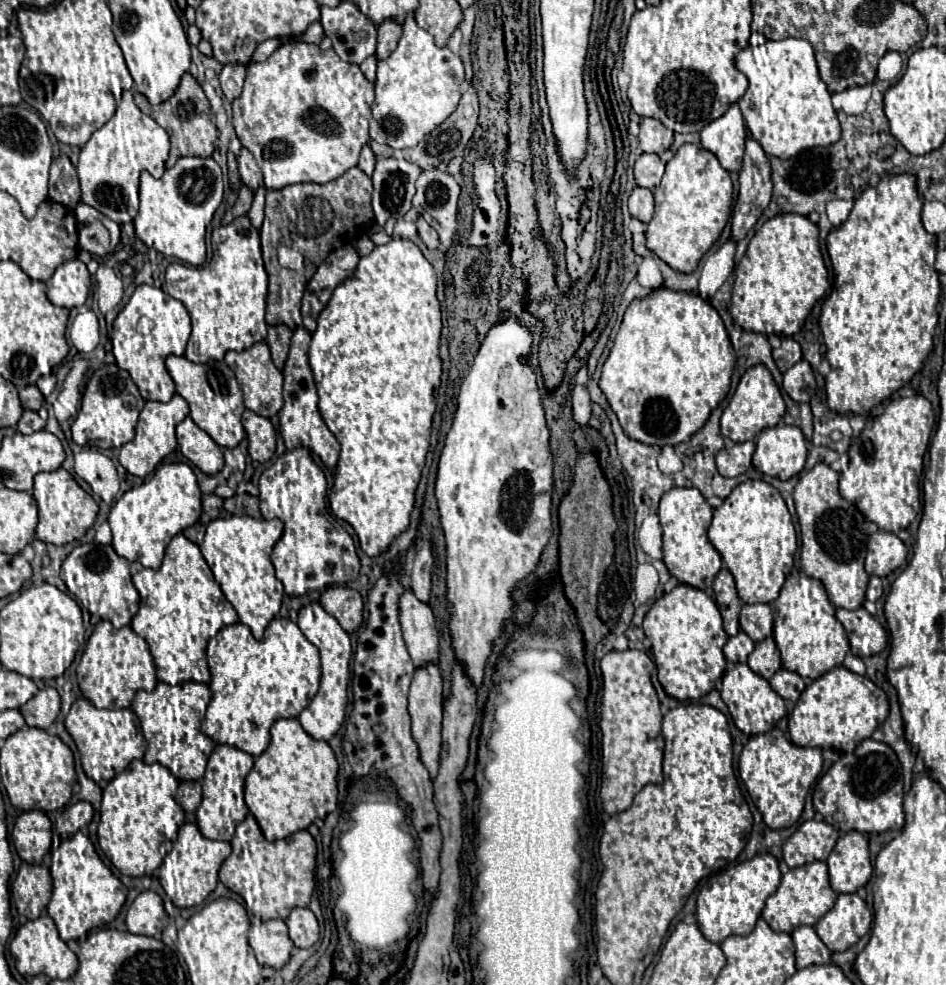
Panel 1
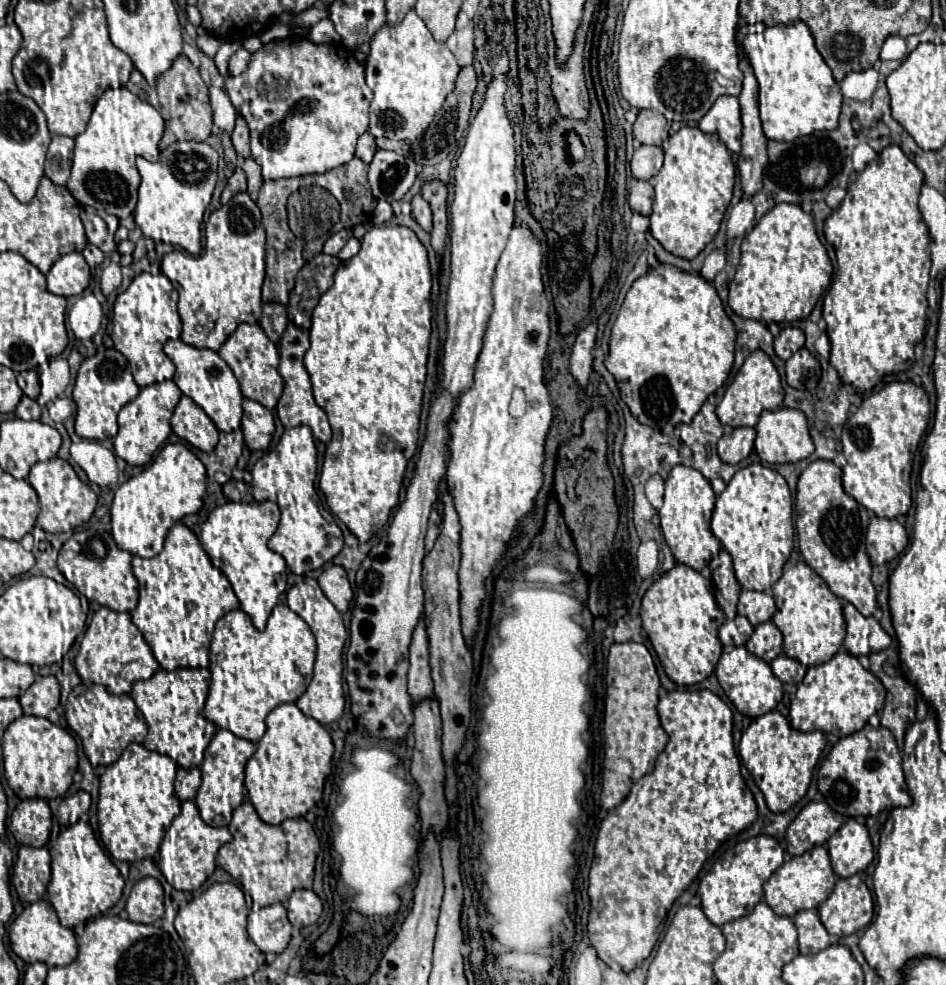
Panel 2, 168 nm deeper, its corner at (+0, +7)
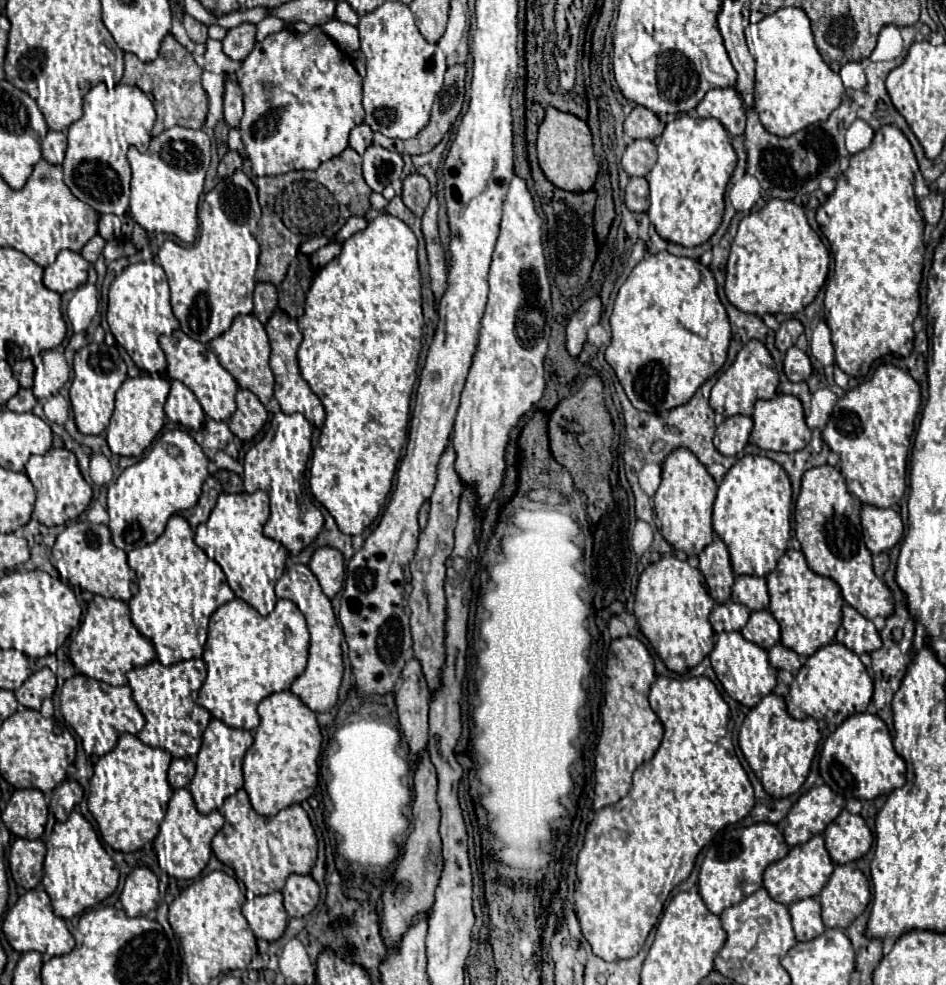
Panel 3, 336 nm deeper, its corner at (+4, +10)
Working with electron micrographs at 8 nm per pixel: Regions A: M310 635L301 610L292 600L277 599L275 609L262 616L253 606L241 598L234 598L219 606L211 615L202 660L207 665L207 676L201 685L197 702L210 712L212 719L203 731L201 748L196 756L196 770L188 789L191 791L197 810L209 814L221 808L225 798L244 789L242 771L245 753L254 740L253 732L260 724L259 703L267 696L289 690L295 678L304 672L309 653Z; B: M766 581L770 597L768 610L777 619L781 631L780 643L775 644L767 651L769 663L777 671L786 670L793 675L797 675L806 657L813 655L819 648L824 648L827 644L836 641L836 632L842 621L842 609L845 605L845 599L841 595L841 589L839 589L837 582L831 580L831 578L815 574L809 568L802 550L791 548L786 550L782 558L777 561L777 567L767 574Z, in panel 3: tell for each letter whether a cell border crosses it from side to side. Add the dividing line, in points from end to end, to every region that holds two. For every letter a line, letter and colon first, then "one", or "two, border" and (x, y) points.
A: two, border (212, 718), (217, 717), (232, 727), (243, 727), (252, 732)
B: two, border (780, 643), (790, 647), (804, 658)

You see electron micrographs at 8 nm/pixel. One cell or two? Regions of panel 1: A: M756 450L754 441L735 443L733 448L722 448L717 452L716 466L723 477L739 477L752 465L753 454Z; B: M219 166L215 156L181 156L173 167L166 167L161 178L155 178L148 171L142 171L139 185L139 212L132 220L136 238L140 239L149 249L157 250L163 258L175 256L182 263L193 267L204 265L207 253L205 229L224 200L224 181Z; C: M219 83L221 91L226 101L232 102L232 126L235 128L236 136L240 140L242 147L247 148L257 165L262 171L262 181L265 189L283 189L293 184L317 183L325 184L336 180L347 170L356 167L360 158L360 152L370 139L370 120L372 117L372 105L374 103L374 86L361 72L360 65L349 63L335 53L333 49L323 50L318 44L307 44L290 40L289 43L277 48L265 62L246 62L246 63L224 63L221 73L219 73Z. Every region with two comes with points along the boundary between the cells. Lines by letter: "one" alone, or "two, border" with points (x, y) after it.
A: one
B: one
C: two, border (252, 62), (246, 69), (240, 93), (231, 101)

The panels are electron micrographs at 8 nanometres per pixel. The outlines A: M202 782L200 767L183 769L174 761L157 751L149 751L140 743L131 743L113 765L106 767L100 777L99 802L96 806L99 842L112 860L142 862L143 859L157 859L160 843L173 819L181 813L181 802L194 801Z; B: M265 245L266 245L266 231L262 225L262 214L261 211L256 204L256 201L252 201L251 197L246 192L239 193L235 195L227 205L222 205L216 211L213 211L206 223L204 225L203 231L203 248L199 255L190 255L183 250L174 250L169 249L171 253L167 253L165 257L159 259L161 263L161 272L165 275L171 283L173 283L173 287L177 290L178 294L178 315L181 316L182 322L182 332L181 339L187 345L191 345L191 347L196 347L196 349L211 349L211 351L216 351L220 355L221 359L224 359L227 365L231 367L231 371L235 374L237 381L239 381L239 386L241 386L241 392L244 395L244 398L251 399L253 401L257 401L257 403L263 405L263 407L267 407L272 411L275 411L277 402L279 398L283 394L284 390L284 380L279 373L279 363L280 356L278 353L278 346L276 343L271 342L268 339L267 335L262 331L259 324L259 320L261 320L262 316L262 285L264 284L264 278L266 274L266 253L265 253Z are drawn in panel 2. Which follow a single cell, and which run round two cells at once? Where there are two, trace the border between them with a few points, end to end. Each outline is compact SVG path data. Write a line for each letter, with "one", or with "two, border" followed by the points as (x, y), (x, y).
A: two, border (178, 767), (173, 788), (175, 795), (182, 801)
B: two, border (257, 324), (242, 322), (220, 345), (218, 352)

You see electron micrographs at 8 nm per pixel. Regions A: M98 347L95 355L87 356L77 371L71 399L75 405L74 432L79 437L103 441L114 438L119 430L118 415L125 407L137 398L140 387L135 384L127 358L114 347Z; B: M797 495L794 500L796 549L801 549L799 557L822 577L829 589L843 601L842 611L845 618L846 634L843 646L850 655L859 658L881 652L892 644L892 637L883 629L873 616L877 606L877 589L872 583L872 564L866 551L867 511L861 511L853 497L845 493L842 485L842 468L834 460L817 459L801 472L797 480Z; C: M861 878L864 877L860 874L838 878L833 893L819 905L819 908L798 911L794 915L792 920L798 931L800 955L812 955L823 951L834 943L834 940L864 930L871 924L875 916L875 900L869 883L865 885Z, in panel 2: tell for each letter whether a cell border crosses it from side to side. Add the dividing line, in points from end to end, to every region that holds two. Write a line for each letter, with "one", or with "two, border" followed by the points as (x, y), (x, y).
A: one
B: two, border (843, 602), (848, 601), (861, 613), (872, 616)
C: two, border (817, 909), (820, 922), (834, 939)

